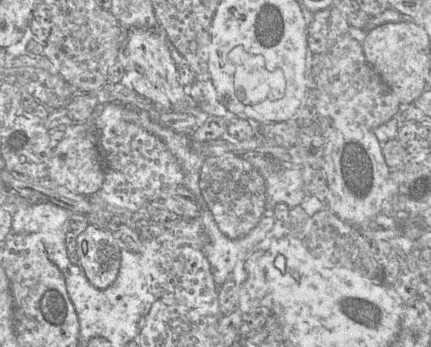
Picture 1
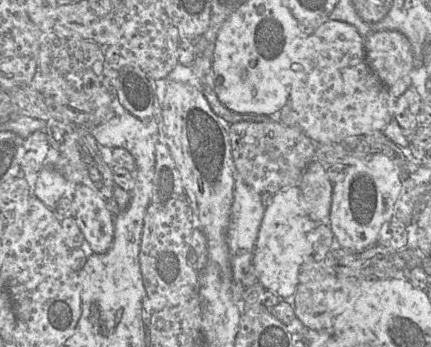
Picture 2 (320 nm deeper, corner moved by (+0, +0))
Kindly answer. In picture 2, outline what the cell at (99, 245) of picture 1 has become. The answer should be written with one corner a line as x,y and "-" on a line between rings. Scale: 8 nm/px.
75,185
72,198
75,220
90,253
107,252
114,241
114,216
107,208
106,200
92,187

